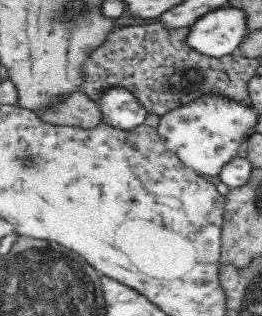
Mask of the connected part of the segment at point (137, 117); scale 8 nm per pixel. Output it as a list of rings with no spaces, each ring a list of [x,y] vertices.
[[[109,85],[96,96],[102,120],[113,127],[130,129],[145,121],[149,113],[127,85]]]

